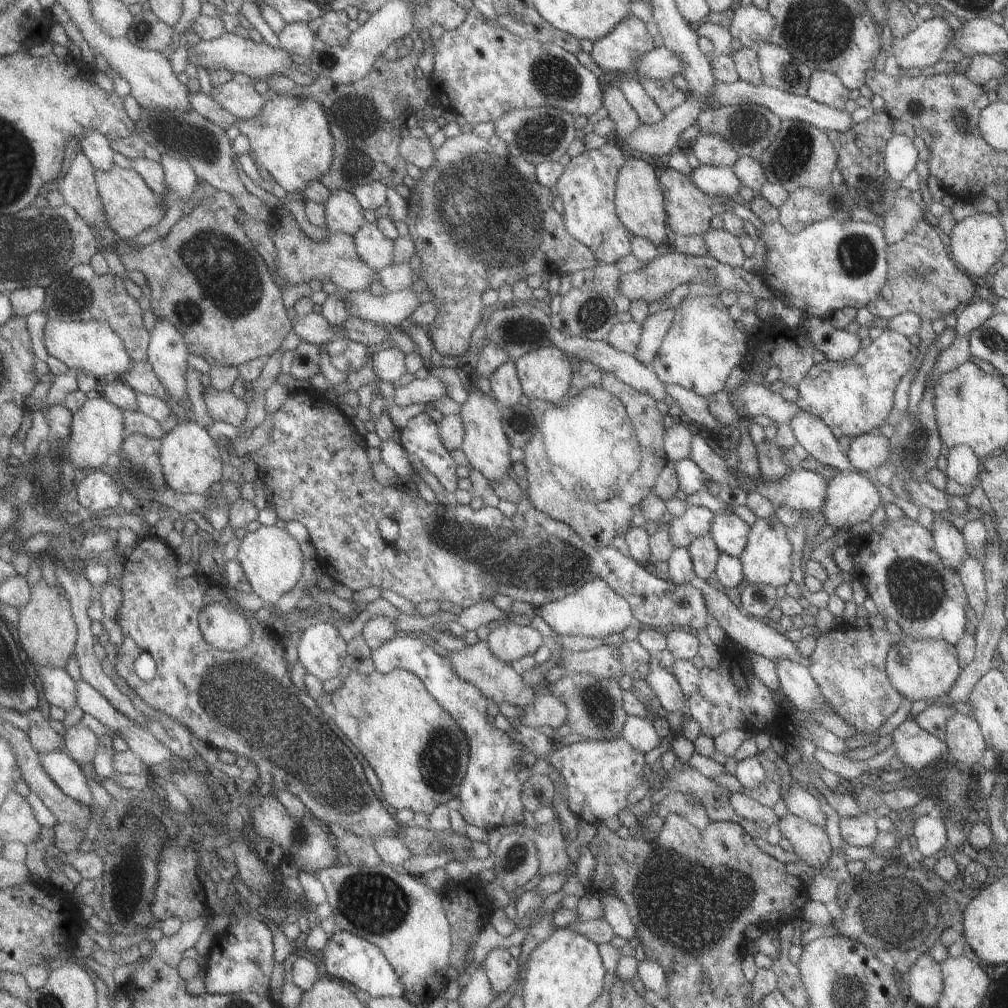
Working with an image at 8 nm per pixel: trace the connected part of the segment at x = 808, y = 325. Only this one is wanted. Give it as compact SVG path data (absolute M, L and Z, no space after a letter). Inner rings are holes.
M805 317L803 326L815 351L825 354L827 360L847 360L861 348L858 335L848 332L847 329L834 328L828 319Z

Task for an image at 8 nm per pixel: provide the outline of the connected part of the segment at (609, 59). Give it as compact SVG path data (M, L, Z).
M626 16L609 34L594 41L594 48L590 50L592 60L604 72L630 74L636 58L655 48L654 36L647 28L639 17Z

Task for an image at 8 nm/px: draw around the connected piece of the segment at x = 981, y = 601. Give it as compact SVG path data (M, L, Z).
M968 554L960 566L956 568L958 577L962 582L962 586L966 590L968 596L968 604L976 613L976 618L980 621L984 606L986 606L986 590L983 576L983 563L974 558L972 554Z

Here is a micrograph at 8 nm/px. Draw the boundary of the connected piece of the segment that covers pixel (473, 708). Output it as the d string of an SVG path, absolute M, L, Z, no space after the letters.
M397 636L390 642L386 642L385 646L380 646L372 652L372 658L379 672L388 673L390 670L402 668L413 671L418 674L426 687L434 698L438 700L458 720L461 726L465 727L466 732L470 736L471 743L471 762L469 765L469 774L466 774L465 782L462 782L459 797L462 801L460 808L461 815L467 823L480 828L498 828L504 824L518 825L522 824L525 806L522 806L524 800L520 800L520 796L524 796L525 783L532 777L531 768L537 761L536 755L532 751L522 748L517 742L512 742L510 736L506 732L502 732L498 728L494 728L492 724L488 724L488 714L486 714L486 696L478 690L478 686L470 684L468 680L460 678L457 671L454 670L454 664L450 657L440 656L434 647L426 644L422 638L412 638L412 636Z

